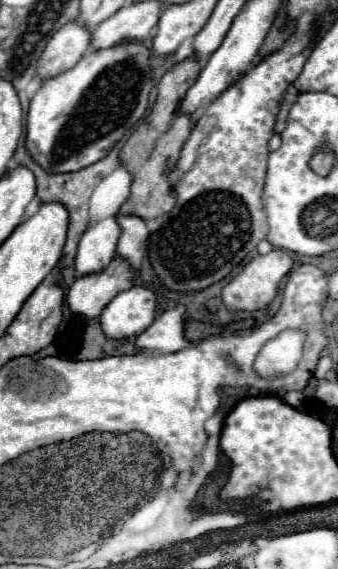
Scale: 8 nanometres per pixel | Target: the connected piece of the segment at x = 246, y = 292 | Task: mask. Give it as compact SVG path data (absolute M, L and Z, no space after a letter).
M273 249L267 255L257 255L253 261L249 261L241 273L237 277L233 277L221 291L223 303L227 305L227 309L241 309L241 311L255 311L255 309L263 309L265 305L269 305L277 293L277 285L281 283L281 279L291 271L293 267L293 259L289 257L289 253L285 253L283 249Z

